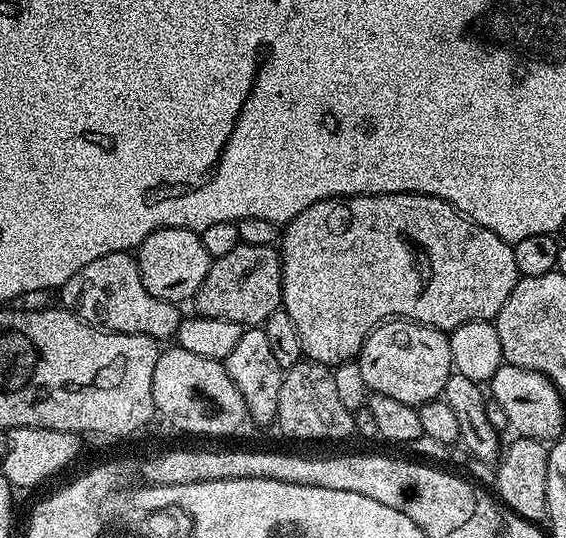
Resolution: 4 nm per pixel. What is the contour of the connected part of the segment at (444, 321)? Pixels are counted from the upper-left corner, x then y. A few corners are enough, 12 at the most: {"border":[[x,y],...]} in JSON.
{"border":[[431,194],[312,204],[280,234],[303,355],[497,318],[514,247]]}

